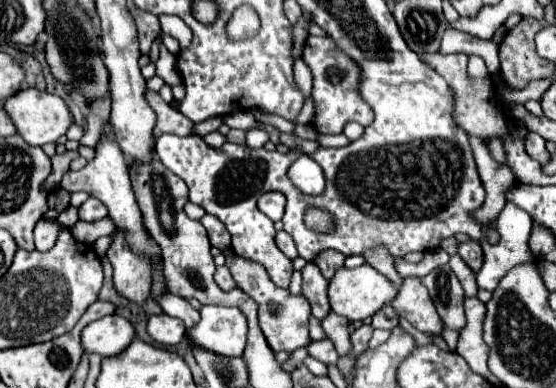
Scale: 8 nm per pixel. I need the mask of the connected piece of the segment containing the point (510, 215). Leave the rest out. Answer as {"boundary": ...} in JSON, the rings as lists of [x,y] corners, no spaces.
{"boundary":[[[507,201],[505,209],[501,211],[501,215],[497,217],[497,231],[501,235],[501,241],[497,245],[489,245],[483,243],[483,251],[485,251],[485,263],[481,267],[481,271],[477,273],[477,285],[481,289],[493,291],[499,283],[499,279],[505,275],[505,271],[509,267],[515,267],[517,263],[527,263],[529,259],[533,259],[533,253],[529,251],[529,231],[531,231],[531,215],[525,213],[525,209],[517,209],[515,203]]]}

